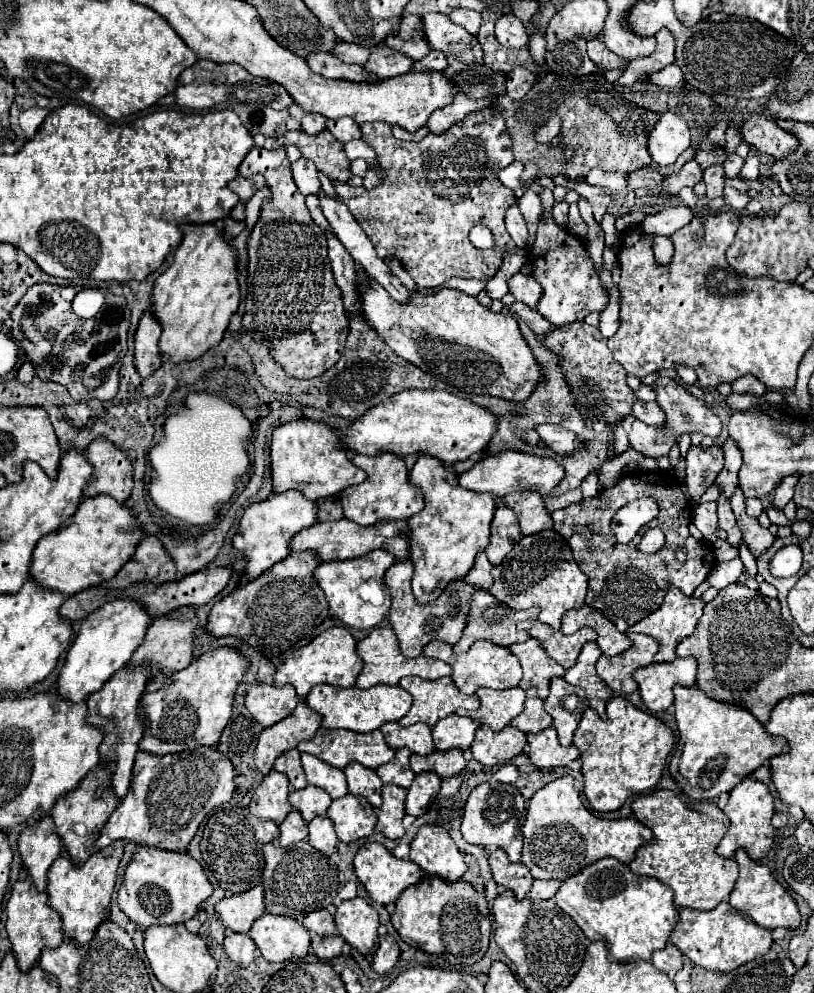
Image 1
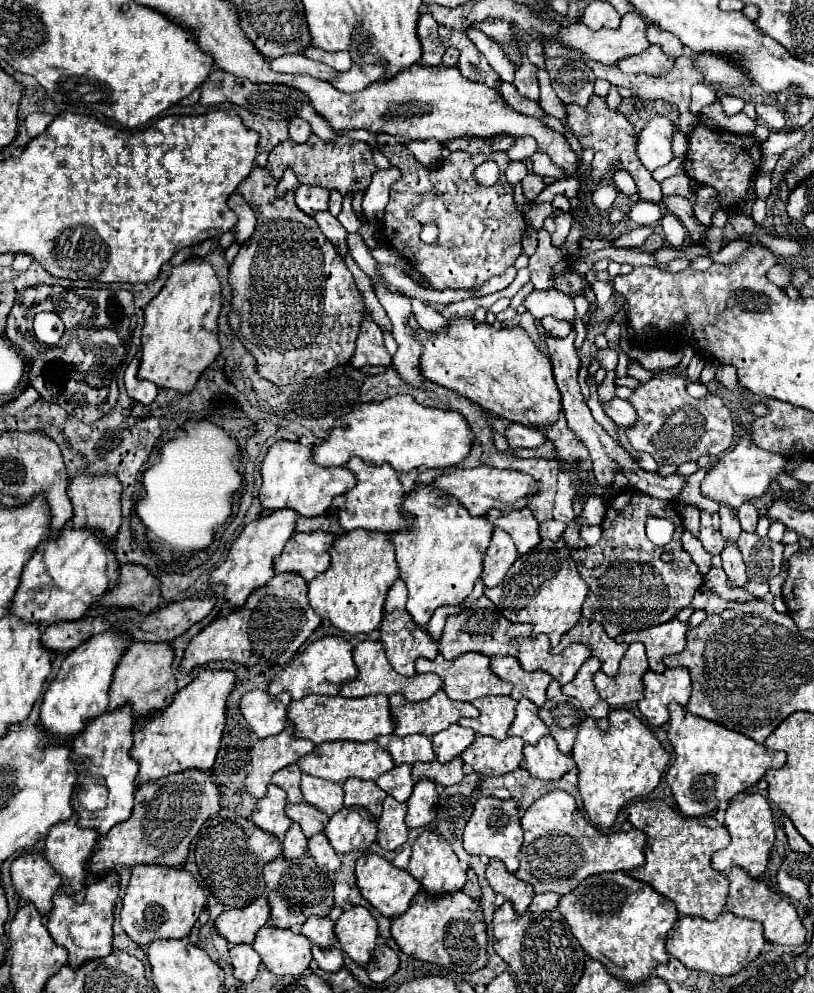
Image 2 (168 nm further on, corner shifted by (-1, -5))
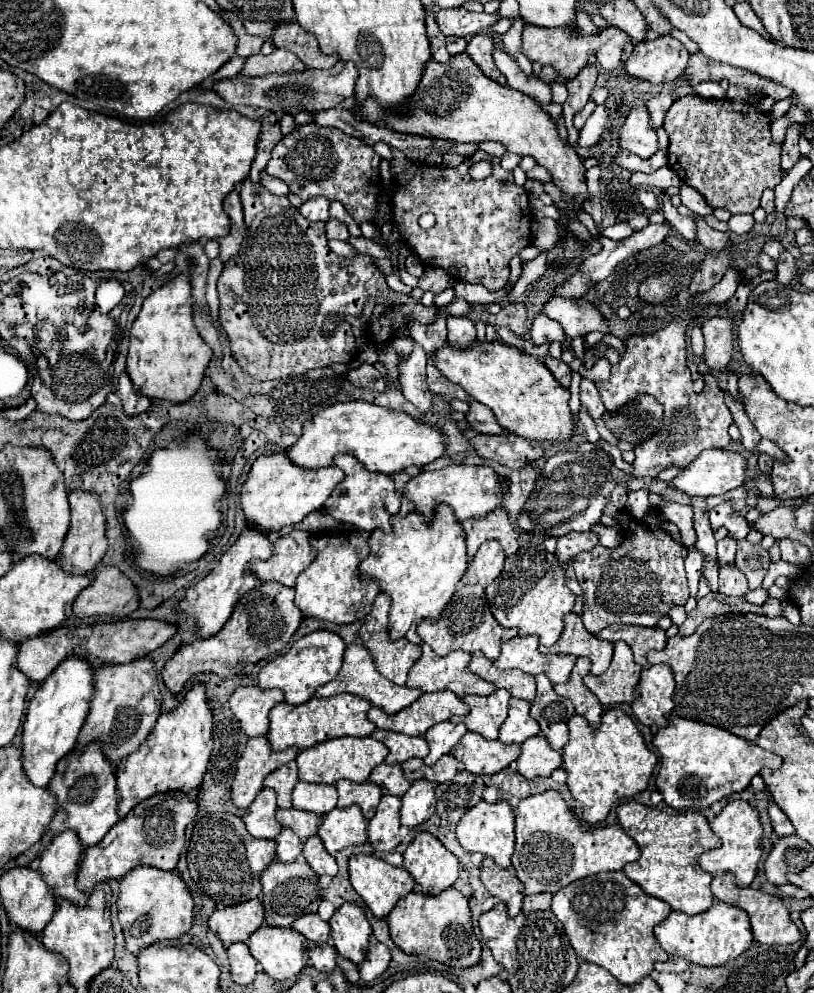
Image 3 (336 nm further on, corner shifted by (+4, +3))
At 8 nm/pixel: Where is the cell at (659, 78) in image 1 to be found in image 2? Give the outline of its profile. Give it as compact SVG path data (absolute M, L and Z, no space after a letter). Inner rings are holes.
M696 84L691 90L690 111L699 114L701 109L716 99L716 91L704 84Z

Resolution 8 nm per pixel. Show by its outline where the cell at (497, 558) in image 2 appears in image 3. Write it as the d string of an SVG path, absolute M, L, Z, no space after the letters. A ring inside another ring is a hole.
M488 540L484 542L474 560L468 564L468 570L462 578L462 584L480 584L480 586L488 586L490 582L494 582L494 578L498 578L498 574L504 568L504 550L496 540Z

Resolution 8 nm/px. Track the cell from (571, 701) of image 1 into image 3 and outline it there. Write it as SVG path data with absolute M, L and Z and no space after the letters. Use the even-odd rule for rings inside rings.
M536 676L536 698L532 700L530 714L542 728L542 734L548 738L550 748L562 750L568 742L568 726L566 722L574 716L574 706L570 700L558 696L552 690L552 682L544 676Z

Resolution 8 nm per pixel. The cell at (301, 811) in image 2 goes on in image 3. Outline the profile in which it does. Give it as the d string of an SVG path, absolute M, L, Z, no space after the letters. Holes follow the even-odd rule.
M296 808L278 810L276 818L284 828L290 828L302 842L306 842L310 836L314 836L318 832L318 826L322 824L322 816L310 814L304 810L296 810Z

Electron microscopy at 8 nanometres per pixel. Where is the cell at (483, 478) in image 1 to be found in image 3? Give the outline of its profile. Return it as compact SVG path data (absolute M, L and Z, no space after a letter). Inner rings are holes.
M446 466L442 470L434 472L420 472L418 476L410 478L404 486L402 494L412 502L412 510L422 514L426 522L432 520L438 504L446 504L456 514L458 522L464 522L468 518L482 518L490 510L498 508L504 498L504 484L498 482L498 476L490 466Z

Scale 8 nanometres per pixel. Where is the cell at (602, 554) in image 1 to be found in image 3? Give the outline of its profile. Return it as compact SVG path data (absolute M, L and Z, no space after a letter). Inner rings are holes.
M632 520L632 524L626 528L626 540L616 548L608 550L604 546L596 546L590 552L580 554L574 558L572 568L576 572L578 584L584 590L584 626L588 632L598 634L602 628L612 624L634 624L634 626L656 626L658 620L668 614L672 606L684 606L688 600L688 584L684 574L684 560L688 556L688 550L678 544L674 538L670 538L662 530L652 530L646 522Z

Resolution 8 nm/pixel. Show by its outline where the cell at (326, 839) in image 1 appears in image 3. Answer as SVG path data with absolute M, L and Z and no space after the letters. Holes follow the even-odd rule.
M314 836L310 840L306 840L304 844L304 852L302 852L304 860L310 864L310 868L318 874L318 876L336 876L338 874L338 864L334 860L334 856L330 856L320 840L320 836Z

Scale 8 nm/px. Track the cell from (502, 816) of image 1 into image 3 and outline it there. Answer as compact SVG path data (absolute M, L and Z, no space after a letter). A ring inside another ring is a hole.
M478 802L472 810L468 810L456 828L456 838L466 852L480 852L492 858L498 866L510 868L510 856L514 852L514 812L508 802Z

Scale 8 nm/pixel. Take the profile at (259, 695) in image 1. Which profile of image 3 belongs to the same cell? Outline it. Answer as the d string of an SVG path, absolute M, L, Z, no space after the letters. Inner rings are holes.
M240 686L230 696L230 710L242 724L244 732L254 736L266 736L268 712L284 700L282 690L262 690L258 686Z

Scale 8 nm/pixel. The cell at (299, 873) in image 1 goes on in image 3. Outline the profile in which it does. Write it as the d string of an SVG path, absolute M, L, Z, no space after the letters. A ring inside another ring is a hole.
M296 860L294 864L272 862L262 874L262 906L264 906L264 920L268 926L276 928L290 928L290 924L310 912L316 912L322 902L322 888L318 876L310 870L304 860Z

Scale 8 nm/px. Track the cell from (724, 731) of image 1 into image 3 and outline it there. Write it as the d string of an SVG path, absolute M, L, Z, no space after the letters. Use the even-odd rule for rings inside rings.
M670 716L670 724L656 732L652 744L660 754L656 788L664 802L674 810L708 808L730 794L746 790L750 780L760 774L762 768L768 766L776 770L782 766L780 756L762 750L754 742L746 742L728 730L678 716Z

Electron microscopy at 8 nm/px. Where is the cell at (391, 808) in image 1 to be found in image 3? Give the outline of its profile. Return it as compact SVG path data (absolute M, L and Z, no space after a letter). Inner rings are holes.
M390 794L382 796L378 810L368 824L368 840L374 846L374 850L392 852L400 844L398 812L400 812L400 798Z

